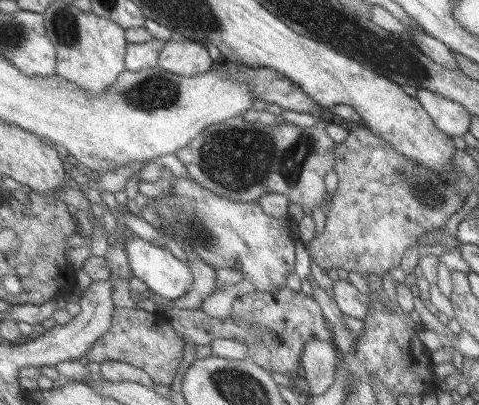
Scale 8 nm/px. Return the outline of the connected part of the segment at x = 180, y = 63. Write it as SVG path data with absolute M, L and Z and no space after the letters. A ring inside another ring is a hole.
M183 38L165 42L159 53L158 65L177 75L192 76L209 71L217 63L207 45Z

